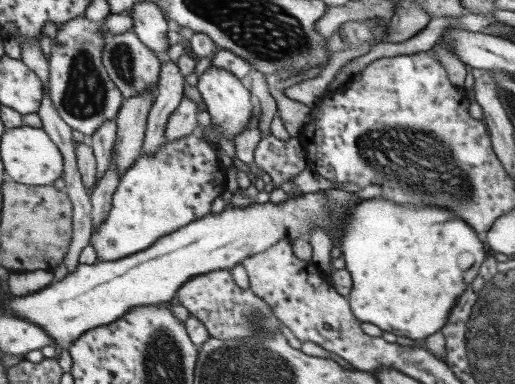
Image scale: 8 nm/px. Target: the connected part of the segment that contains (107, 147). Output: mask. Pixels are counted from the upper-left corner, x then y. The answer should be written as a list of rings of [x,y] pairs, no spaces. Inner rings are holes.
[[[117,120],[108,121],[100,126],[100,129],[92,136],[91,146],[94,148],[97,157],[97,181],[100,182],[110,170],[112,153],[118,133]]]

